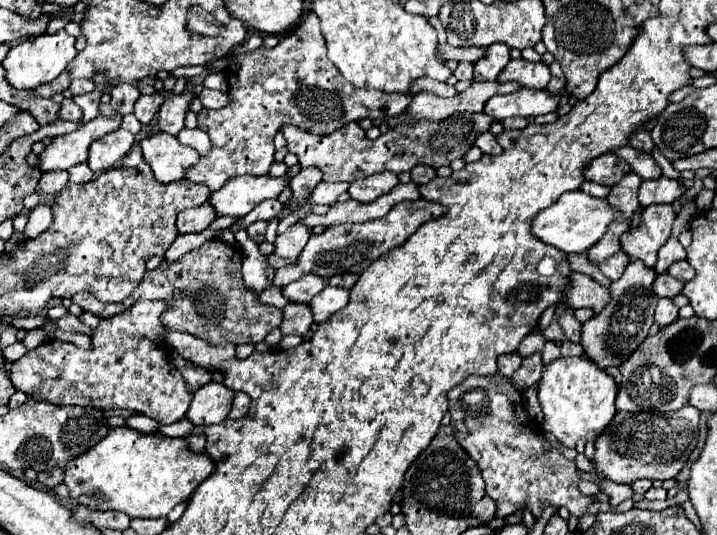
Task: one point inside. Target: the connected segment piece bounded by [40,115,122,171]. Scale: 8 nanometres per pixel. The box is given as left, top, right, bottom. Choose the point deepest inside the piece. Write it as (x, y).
(65, 151)

